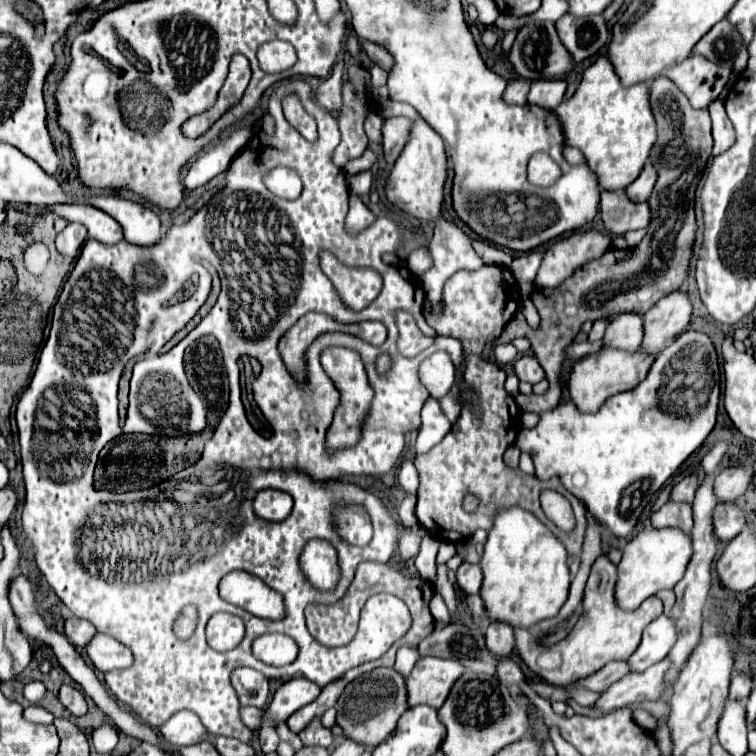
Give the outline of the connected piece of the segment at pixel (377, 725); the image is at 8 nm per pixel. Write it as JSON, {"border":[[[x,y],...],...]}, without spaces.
{"border":[[[375,668],[349,682],[335,708],[337,724],[343,728],[345,738],[355,740],[367,748],[375,748],[395,730],[399,716],[407,710],[405,678],[393,668]]]}

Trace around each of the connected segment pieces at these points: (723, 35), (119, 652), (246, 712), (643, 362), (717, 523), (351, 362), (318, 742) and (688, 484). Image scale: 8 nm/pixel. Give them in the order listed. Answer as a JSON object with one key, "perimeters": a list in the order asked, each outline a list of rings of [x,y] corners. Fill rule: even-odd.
{"perimeters":[[[[727,20],[717,22],[693,48],[693,54],[699,54],[711,62],[733,64],[741,48],[741,36],[733,24]]],[[[99,634],[89,642],[87,654],[95,668],[101,672],[111,672],[119,668],[129,668],[133,662],[133,654],[127,646],[123,646],[119,640],[107,634]]],[[[241,708],[241,720],[243,720],[243,724],[247,724],[251,730],[257,730],[259,728],[259,722],[261,722],[261,716],[263,714],[263,710],[259,710],[259,708]]],[[[601,348],[599,352],[589,354],[573,364],[573,370],[569,374],[569,384],[567,384],[571,402],[577,406],[577,410],[593,414],[609,396],[635,388],[639,380],[645,378],[651,364],[653,364],[653,356],[647,356],[639,350],[635,354],[629,354],[625,350]]],[[[727,502],[727,504],[715,506],[713,530],[715,530],[715,536],[721,542],[733,540],[743,528],[745,528],[745,516],[743,516],[743,510],[737,504]]],[[[325,348],[321,354],[321,366],[329,374],[329,378],[335,382],[335,388],[339,390],[339,406],[337,406],[333,422],[331,422],[333,426],[327,430],[327,436],[325,436],[325,450],[337,452],[343,448],[351,448],[359,442],[361,428],[363,428],[363,422],[369,414],[371,400],[373,400],[373,390],[367,380],[363,362],[355,350],[349,350],[349,348],[331,348],[329,350],[329,348]]],[[[313,720],[311,726],[307,726],[305,730],[299,732],[299,738],[303,742],[303,746],[323,746],[327,748],[333,742],[331,730],[321,726],[321,720]]],[[[689,476],[689,478],[683,478],[681,482],[677,482],[669,494],[669,500],[673,502],[693,502],[693,496],[695,496],[695,490],[697,490],[697,478],[695,476]]]]}

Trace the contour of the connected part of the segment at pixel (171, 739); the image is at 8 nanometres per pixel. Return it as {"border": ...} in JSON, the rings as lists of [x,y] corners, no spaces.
{"border":[[[187,710],[171,716],[169,722],[165,722],[159,728],[159,732],[163,734],[165,742],[169,742],[175,748],[197,744],[197,742],[203,742],[203,740],[209,740],[215,746],[215,736],[207,734],[207,730],[199,722],[199,718],[193,712],[187,712]]]}

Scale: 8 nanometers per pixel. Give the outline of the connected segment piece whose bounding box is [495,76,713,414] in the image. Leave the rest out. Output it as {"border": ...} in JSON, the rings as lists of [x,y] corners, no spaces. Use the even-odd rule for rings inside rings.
{"border":[[[659,76],[655,82],[649,84],[649,102],[657,122],[657,142],[651,148],[649,162],[657,170],[657,184],[647,200],[651,206],[651,222],[647,226],[647,234],[639,246],[629,250],[607,250],[599,260],[585,264],[583,268],[575,270],[571,278],[567,278],[557,288],[537,288],[531,294],[539,314],[541,314],[541,328],[523,332],[521,314],[505,326],[503,334],[495,344],[511,342],[515,338],[523,338],[523,334],[531,340],[531,348],[535,358],[543,366],[549,390],[543,396],[521,396],[515,398],[523,412],[545,412],[553,410],[561,398],[559,386],[559,370],[563,362],[563,350],[581,330],[583,322],[599,320],[599,318],[613,318],[623,312],[645,314],[653,308],[663,296],[679,290],[687,280],[689,260],[693,256],[693,242],[697,232],[695,220],[695,190],[703,176],[707,162],[711,160],[711,118],[707,110],[695,110],[681,94],[681,90],[667,78]]]}

